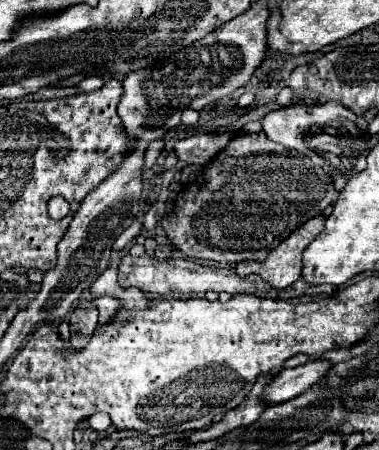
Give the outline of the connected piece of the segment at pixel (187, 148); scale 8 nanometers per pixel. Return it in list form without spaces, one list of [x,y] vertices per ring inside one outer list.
[[[197,134],[185,140],[177,140],[173,144],[175,154],[185,160],[187,164],[207,164],[213,156],[217,156],[217,152],[221,148],[225,148],[227,140],[231,136],[229,134]]]

